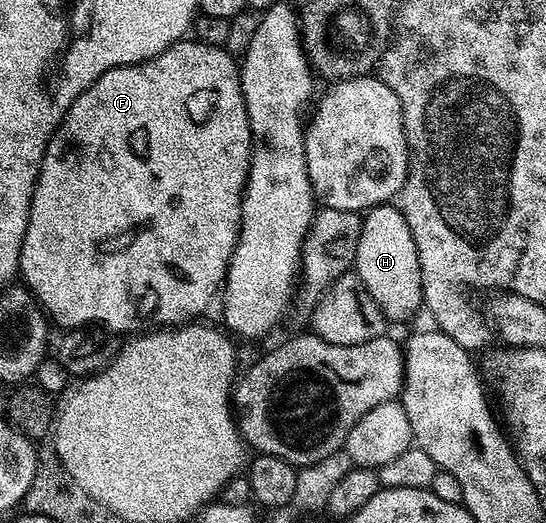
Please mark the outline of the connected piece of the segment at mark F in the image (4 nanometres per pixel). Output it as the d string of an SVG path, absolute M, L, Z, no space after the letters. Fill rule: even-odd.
M196 38L178 40L155 58L107 70L91 87L83 90L67 110L41 160L19 269L20 279L25 279L22 280L24 287L37 297L37 303L56 327L58 324L61 330L72 330L100 326L114 334L144 334L162 326L180 326L196 321L200 317L197 315L207 311L216 296L218 299L241 232L241 197L245 194L251 158L251 126L241 89L241 70L238 61L232 60L227 53L225 48L207 46Z

